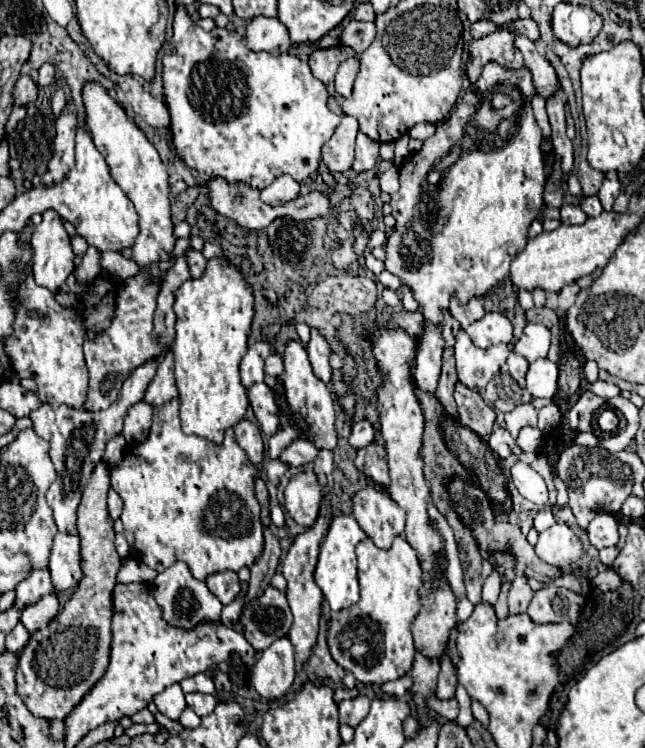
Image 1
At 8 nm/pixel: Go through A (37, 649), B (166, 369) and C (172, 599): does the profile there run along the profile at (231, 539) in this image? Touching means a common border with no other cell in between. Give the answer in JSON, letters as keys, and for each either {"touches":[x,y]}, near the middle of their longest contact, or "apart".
{"A":{"touches":[109,479]},"B":{"touches":[167,402]},"C":{"touches":[187,567]}}

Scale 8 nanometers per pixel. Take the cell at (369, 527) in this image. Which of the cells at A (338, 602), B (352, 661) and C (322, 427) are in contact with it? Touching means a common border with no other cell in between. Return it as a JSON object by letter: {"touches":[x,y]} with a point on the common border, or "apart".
{"A":{"touches":[359,524]},"B":{"touches":[384,548]},"C":"apart"}

